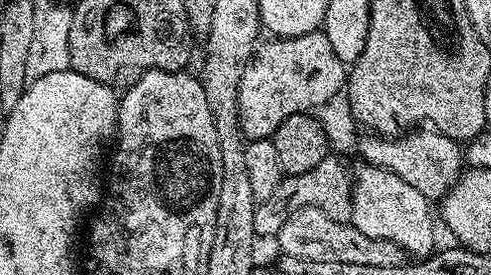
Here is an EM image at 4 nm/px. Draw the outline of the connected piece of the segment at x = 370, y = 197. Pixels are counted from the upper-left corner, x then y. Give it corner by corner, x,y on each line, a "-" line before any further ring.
358,163
358,168
352,169
353,178
353,201
351,202
351,210
353,218
351,223
358,228
363,234
367,234
367,238
379,238
387,242
395,242
395,246
399,246
402,253
411,255
413,258
424,258
434,251
433,245
433,220
435,224
435,212
431,209
431,202
423,194
419,194
419,190
415,190
415,186
403,182
403,178
399,178
399,174
395,174
386,168
380,168
374,164

